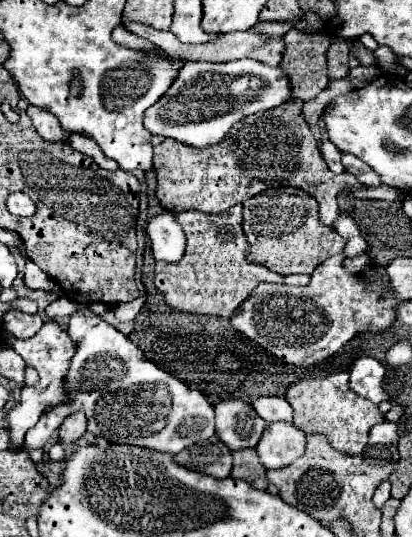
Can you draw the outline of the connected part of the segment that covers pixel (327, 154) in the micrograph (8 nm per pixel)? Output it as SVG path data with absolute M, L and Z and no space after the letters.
M326 137L322 139L322 157L324 157L326 165L330 167L330 171L334 171L334 173L342 173L342 171L344 171L342 163L340 163L342 153L340 153L340 151L338 151Z

